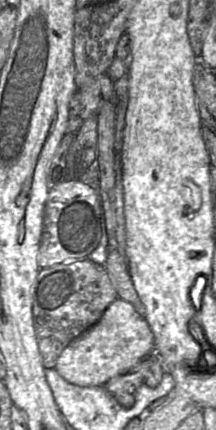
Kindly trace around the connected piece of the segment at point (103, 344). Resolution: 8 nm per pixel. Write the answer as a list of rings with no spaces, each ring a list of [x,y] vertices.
[[[118,297],[110,304],[96,324],[74,338],[64,348],[54,368],[62,378],[77,386],[104,386],[110,379],[136,365],[154,352],[155,339],[146,320],[131,303]]]

